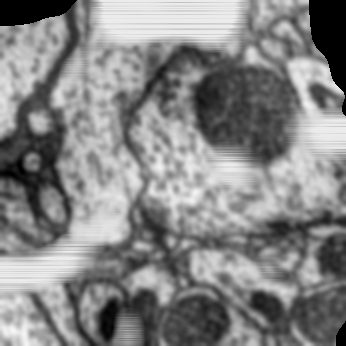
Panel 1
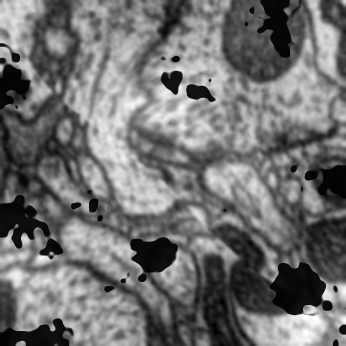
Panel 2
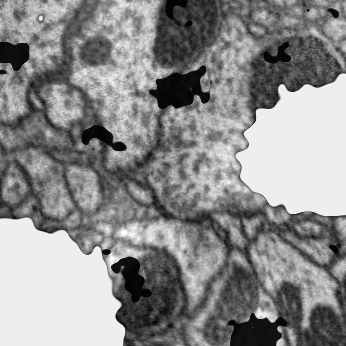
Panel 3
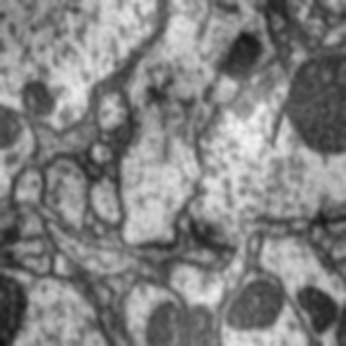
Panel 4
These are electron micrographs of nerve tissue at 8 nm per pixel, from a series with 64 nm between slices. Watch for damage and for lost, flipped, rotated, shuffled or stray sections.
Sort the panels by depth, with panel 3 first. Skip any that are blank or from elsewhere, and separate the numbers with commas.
3, 4, 1, 2

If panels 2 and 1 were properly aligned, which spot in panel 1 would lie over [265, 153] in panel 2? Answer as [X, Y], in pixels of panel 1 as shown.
[255, 236]

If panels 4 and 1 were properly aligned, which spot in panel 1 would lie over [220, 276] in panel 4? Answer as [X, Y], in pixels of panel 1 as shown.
[166, 262]

